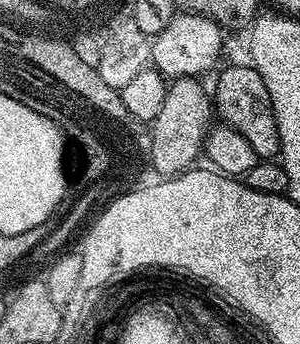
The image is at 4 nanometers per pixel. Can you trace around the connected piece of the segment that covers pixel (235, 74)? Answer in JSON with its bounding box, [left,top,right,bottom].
[213,64,280,160]

